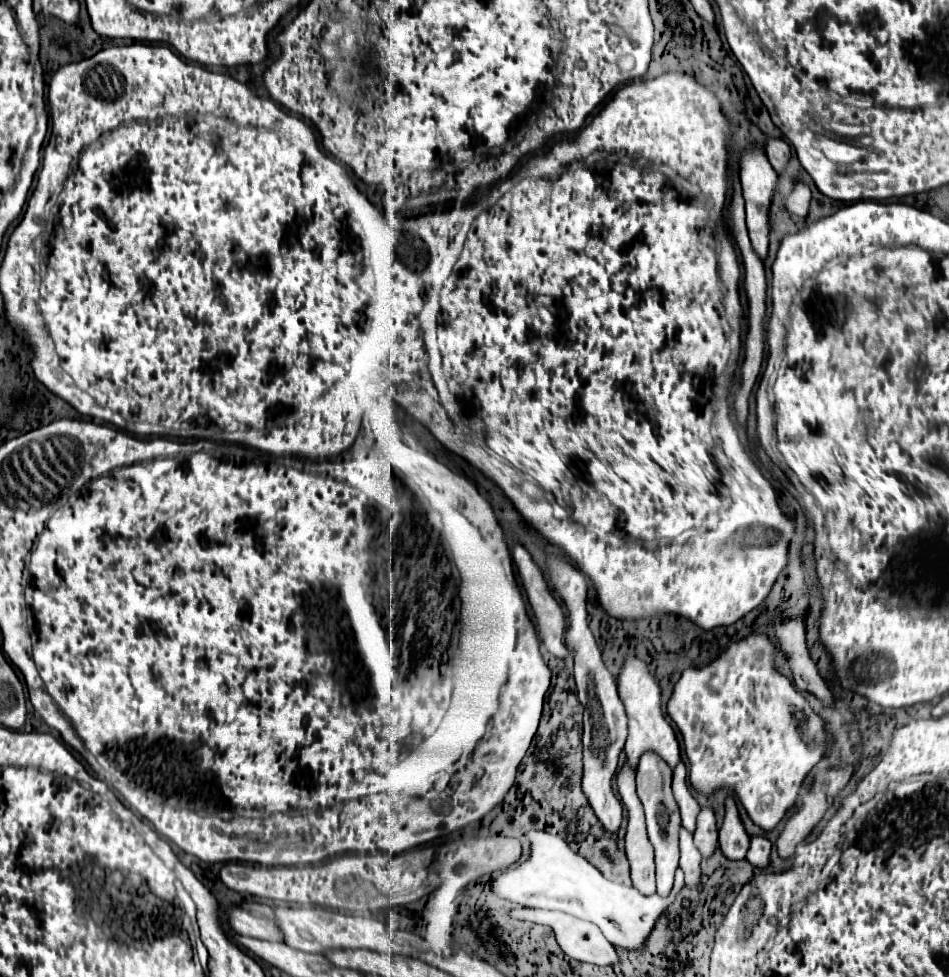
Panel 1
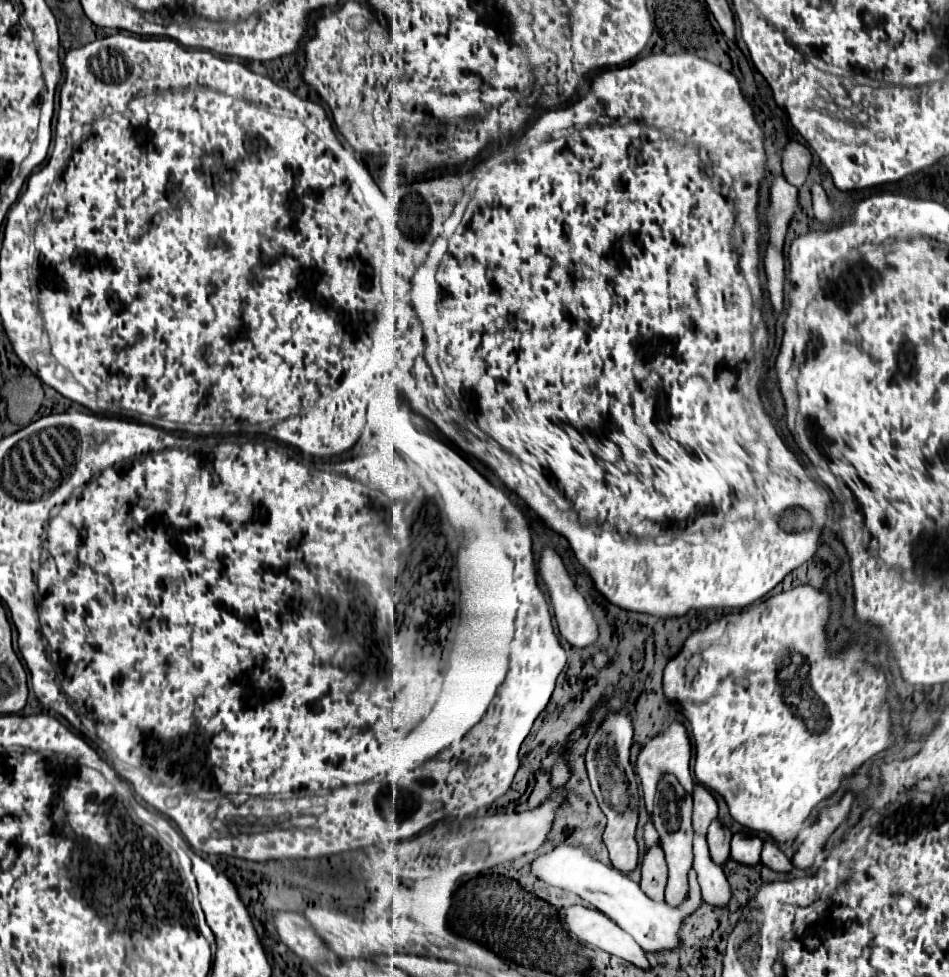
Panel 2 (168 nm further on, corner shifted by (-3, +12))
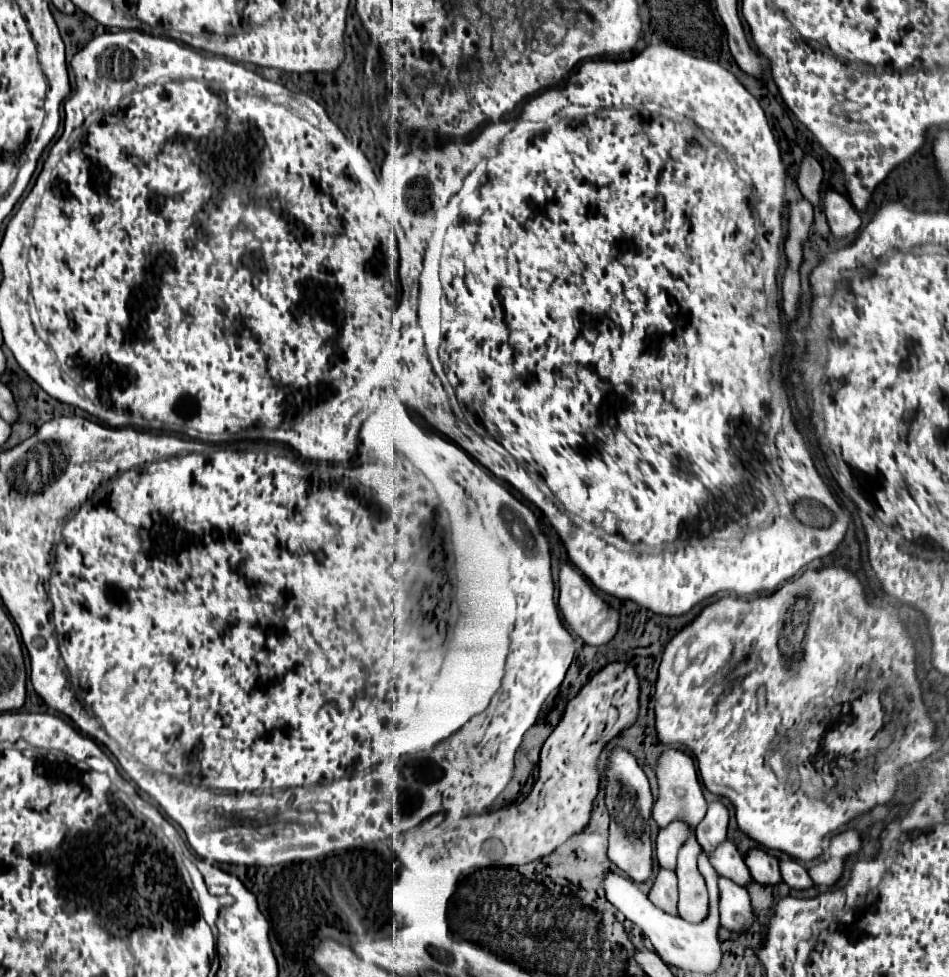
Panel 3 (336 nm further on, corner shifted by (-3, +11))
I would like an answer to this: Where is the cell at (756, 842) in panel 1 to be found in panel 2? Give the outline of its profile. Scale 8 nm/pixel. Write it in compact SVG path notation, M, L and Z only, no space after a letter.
M766 842L764 844L764 850L762 850L762 864L764 866L768 866L770 870L774 870L774 872L790 872L794 866L792 866L792 862L778 850L778 846L776 844L772 844L772 842Z

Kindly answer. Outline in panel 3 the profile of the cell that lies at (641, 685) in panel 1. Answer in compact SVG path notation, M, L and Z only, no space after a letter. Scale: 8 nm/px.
M666 749L654 767L656 779L658 779L658 799L652 807L652 819L658 823L658 827L666 827L670 821L686 821L692 827L696 827L706 811L706 799L702 795L700 781L696 777L694 761L688 753L680 749Z

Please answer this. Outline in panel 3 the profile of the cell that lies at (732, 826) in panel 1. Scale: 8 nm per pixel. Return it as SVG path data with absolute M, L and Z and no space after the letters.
M750 849L744 855L744 863L752 873L752 879L762 883L762 885L776 885L782 881L780 869L778 869L778 859L764 849Z

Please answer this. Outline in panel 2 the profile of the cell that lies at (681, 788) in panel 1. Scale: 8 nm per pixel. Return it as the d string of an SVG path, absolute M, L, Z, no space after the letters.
M696 786L696 790L694 790L694 816L692 816L694 830L700 832L700 836L706 836L708 824L716 818L718 818L716 798L704 786Z

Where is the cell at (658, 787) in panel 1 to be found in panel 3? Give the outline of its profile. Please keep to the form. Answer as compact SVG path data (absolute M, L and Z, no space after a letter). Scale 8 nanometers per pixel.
M690 835L678 851L676 875L678 875L678 915L686 921L702 921L708 913L708 893L702 875L696 869L702 847Z

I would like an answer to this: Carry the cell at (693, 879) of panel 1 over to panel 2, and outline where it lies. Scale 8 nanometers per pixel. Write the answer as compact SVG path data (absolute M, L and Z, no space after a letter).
M698 834L694 836L694 870L698 872L698 882L700 882L704 900L712 906L726 908L732 898L730 884L724 876L724 870L720 866L712 864L706 838L698 836Z

